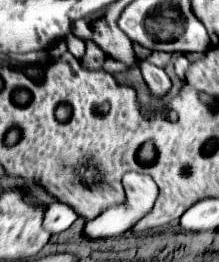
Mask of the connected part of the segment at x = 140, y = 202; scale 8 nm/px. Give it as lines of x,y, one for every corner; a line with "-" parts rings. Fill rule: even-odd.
128,172
123,176
122,184
126,189
126,203
110,207
96,219
88,221
84,229
88,239
106,239
122,235
130,231
132,225
152,209
158,195
158,187
148,175

